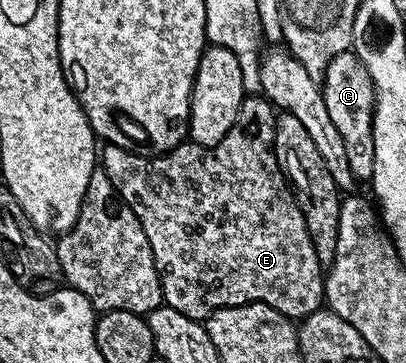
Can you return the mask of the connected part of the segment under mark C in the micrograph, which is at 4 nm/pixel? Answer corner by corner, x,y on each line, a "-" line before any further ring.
349,49
330,60
322,75
322,89
326,112
330,112
330,120
334,120
334,128
338,128
338,134
342,136
353,179
371,179
374,172
372,113
376,107
376,85
370,80
370,72
366,72
362,60

